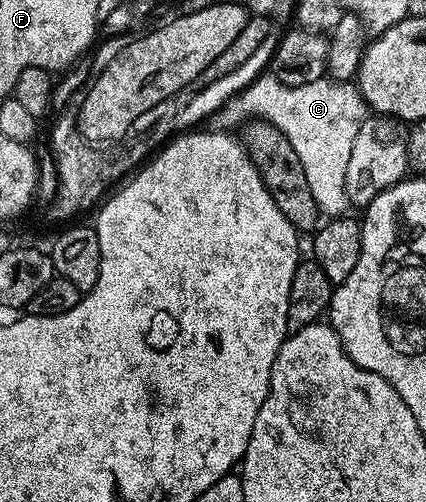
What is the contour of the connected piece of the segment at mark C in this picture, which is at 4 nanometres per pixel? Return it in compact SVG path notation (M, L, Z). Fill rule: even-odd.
M270 73L261 75L245 90L228 98L215 113L209 116L208 124L210 124L209 128L214 131L234 131L250 118L271 122L290 141L290 145L300 159L312 198L314 198L319 212L326 217L335 217L345 214L350 205L346 193L349 156L352 155L356 135L369 113L370 108L358 91L355 82L334 81L325 77L298 87L288 87Z

